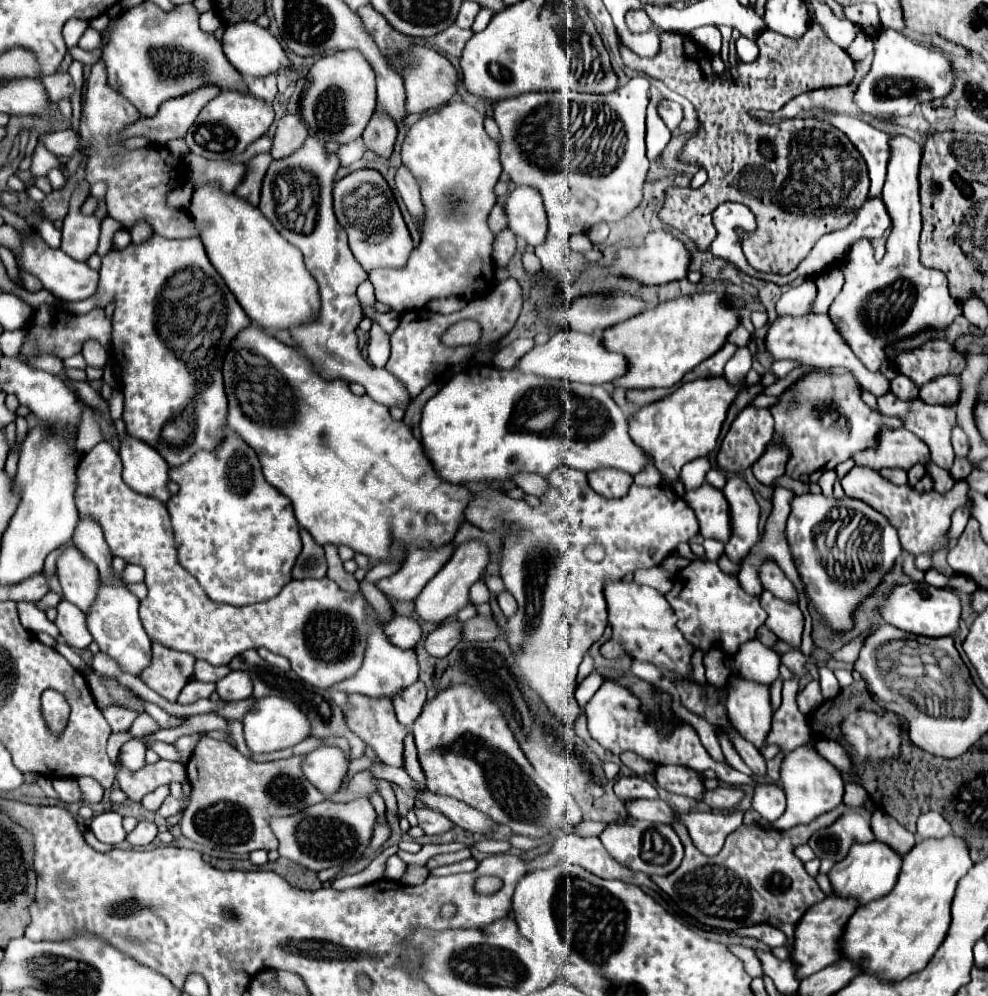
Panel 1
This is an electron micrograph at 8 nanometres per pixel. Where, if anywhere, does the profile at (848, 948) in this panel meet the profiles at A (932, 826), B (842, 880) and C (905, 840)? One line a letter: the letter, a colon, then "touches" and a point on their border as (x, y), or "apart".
A: touches (934, 837)
B: touches (890, 890)
C: touches (912, 848)

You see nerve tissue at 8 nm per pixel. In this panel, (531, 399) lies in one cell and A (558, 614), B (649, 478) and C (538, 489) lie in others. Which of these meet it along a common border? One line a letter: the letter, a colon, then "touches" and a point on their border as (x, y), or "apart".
A: touches (567, 465)
B: touches (642, 470)
C: touches (528, 473)

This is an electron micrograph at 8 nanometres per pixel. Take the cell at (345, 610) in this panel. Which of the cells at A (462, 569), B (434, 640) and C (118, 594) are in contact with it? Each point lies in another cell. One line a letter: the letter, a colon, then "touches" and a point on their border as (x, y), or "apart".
A: apart
B: apart
C: touches (141, 622)

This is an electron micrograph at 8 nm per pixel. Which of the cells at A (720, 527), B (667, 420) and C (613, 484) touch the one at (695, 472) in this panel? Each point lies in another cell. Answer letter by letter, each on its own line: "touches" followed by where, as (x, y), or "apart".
A: touches (694, 488)
B: touches (688, 462)
C: apart

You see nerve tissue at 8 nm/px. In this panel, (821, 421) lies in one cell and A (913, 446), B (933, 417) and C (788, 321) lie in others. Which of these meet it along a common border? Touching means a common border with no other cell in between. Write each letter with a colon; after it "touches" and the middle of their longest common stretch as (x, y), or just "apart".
A: touches (875, 439)
B: touches (891, 416)
C: touches (855, 378)

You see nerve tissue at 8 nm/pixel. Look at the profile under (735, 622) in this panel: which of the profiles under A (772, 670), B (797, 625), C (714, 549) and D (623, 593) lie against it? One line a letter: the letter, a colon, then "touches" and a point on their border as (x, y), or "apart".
A: touches (742, 644)
B: touches (763, 609)
C: touches (710, 561)
D: touches (670, 606)

